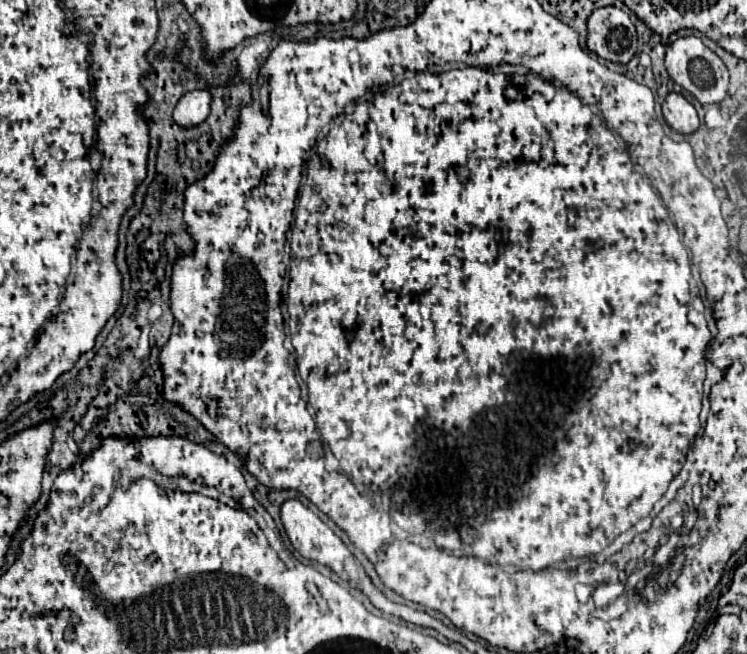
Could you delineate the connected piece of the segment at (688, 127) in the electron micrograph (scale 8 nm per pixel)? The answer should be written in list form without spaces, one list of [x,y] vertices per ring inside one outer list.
[[[671,92],[665,102],[663,102],[663,116],[665,116],[665,122],[681,132],[681,134],[691,134],[699,128],[699,118],[697,118],[697,112],[693,108],[693,104],[689,104],[681,94],[677,92]]]

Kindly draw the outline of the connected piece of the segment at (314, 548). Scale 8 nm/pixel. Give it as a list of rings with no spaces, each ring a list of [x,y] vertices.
[[[291,498],[291,500],[285,500],[283,506],[281,506],[281,522],[285,526],[285,532],[293,544],[293,548],[309,558],[309,560],[317,560],[325,566],[329,566],[333,572],[337,572],[341,578],[343,578],[343,558],[351,556],[351,552],[347,550],[347,546],[333,534],[333,530],[329,526],[325,526],[319,516],[315,516],[305,504],[301,504],[299,500]]]

